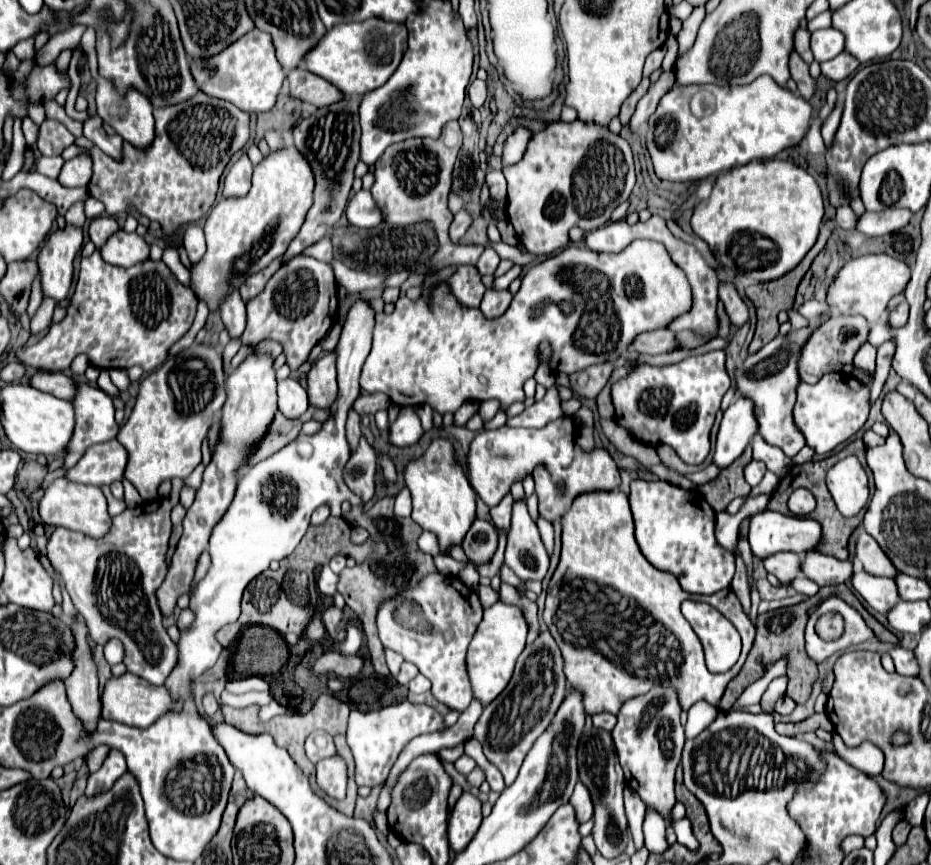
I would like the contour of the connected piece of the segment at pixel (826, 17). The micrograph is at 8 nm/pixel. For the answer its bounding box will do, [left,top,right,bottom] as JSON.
[807,10,831,32]

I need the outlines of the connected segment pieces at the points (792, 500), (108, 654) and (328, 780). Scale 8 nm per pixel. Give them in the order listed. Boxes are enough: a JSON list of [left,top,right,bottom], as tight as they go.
[[789,488,815,516],[105,640,123,666],[317,754,347,800]]

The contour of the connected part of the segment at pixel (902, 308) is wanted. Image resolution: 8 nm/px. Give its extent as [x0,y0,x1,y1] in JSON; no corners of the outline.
[891,302,909,328]

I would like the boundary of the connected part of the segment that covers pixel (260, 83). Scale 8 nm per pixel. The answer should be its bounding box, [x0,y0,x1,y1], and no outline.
[191,28,287,112]

